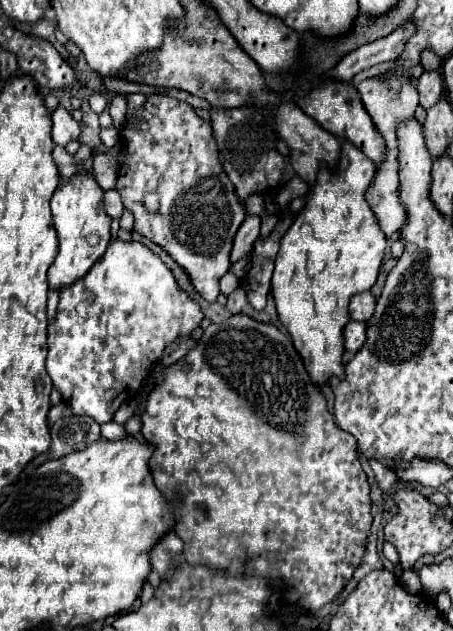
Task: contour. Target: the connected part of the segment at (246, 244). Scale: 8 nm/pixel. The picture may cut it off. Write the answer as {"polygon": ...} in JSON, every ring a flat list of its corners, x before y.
{"polygon":[[246,216,242,226,238,228,234,236,234,246,232,246,232,264,242,260,248,252,252,252,252,246,260,234,260,218,258,216]]}

